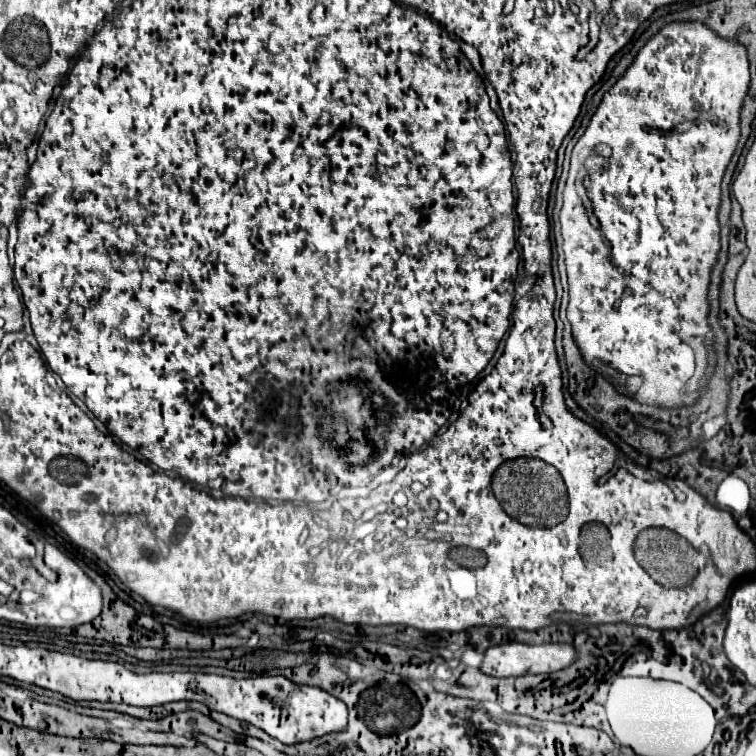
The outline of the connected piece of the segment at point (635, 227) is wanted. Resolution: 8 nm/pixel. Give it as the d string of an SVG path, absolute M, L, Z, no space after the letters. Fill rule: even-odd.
M669 23L665 25L641 51L639 55L635 57L633 65L625 71L625 75L603 95L603 101L601 105L597 107L595 115L591 117L591 123L587 127L587 131L583 133L583 137L577 141L575 149L573 149L573 167L571 167L571 173L569 173L569 179L567 179L567 185L565 185L565 193L563 193L563 209L561 209L561 233L563 233L563 251L565 251L565 265L567 265L567 275L569 275L569 305L567 305L567 319L573 327L573 337L575 337L575 343L577 347L581 347L581 355L587 363L593 363L595 359L599 361L605 361L609 363L611 367L619 369L621 373L625 375L639 375L643 379L641 383L641 389L637 393L637 399L641 403L647 403L647 405L661 405L661 407L679 407L679 405L687 405L687 399L691 399L693 403L693 397L687 395L687 391L683 391L683 387L687 387L687 379L691 379L691 375L695 375L695 363L697 363L697 343L707 343L709 348L713 348L713 344L709 344L707 338L715 338L714 333L710 326L708 326L707 317L709 314L709 303L708 303L708 292L709 292L709 271L711 267L715 265L715 259L717 259L717 253L719 253L719 223L717 223L717 211L719 211L719 199L721 199L721 179L723 179L723 173L725 173L725 167L727 163L731 161L731 155L737 147L737 139L739 139L739 109L741 109L741 103L743 103L743 95L747 93L749 89L749 63L747 63L747 53L745 53L745 47L739 45L739 43L731 43L731 41L725 41L721 37L717 37L709 27L705 27L703 23ZM581 169L585 169L585 179L583 179L583 185L585 185L585 191L587 191L587 197L591 199L591 207L593 207L593 215L597 219L597 225L591 223L591 219L587 219L587 207L583 205L583 199L581 195L577 193L577 177L581 173Z

